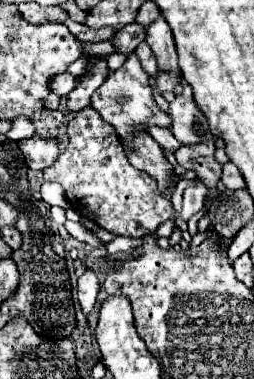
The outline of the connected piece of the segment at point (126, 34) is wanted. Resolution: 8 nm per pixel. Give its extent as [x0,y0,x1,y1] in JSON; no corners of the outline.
[112,23,146,55]

